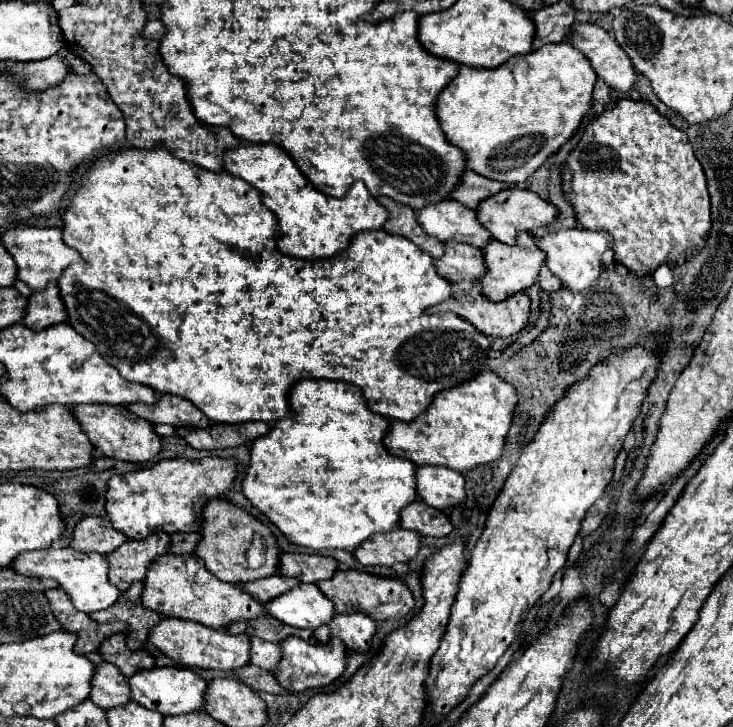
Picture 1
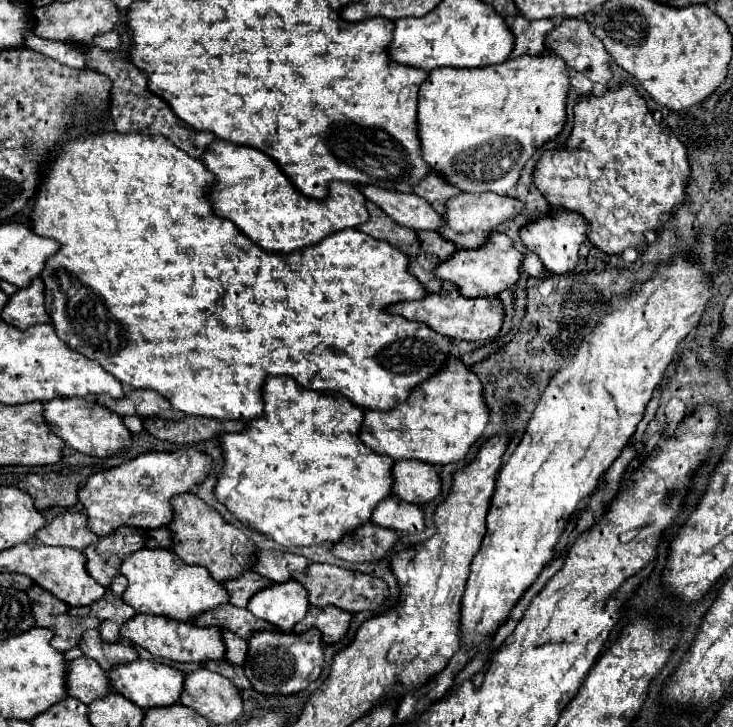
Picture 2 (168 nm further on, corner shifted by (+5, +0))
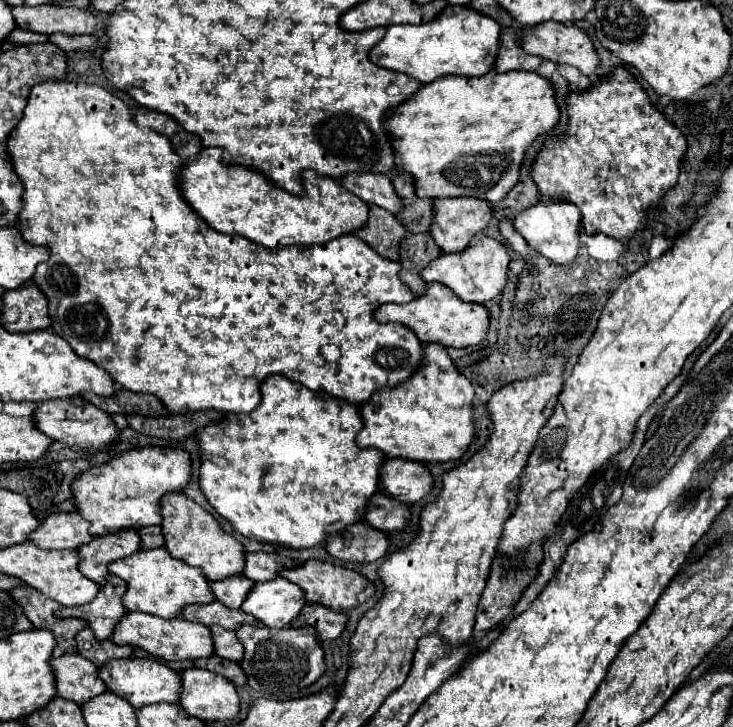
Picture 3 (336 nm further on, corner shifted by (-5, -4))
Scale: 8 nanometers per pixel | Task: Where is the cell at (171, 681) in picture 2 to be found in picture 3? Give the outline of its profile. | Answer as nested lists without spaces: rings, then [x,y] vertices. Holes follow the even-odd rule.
[[[128,657],[126,661],[110,661],[110,665],[104,665],[100,669],[100,673],[102,673],[102,679],[106,681],[108,691],[128,699],[130,705],[134,705],[136,709],[140,709],[144,705],[152,705],[152,703],[162,703],[162,701],[166,701],[166,703],[180,701],[182,679],[176,671],[172,671],[170,667],[166,667],[160,661]]]

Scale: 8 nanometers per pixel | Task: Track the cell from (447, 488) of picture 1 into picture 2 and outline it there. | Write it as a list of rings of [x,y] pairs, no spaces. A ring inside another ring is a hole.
[[[394,461],[392,477],[396,477],[396,481],[392,485],[392,493],[398,495],[400,499],[408,501],[408,503],[422,505],[422,503],[428,503],[428,501],[432,501],[440,495],[440,477],[438,477],[436,469],[428,463],[422,463],[422,461]]]

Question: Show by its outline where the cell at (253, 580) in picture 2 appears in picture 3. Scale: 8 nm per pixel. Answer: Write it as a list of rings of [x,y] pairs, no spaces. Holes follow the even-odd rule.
[[[234,575],[230,579],[222,579],[222,581],[214,581],[210,583],[214,595],[218,601],[222,601],[224,605],[230,605],[232,609],[240,609],[242,603],[246,601],[248,593],[252,591],[256,583],[250,581],[244,575]]]

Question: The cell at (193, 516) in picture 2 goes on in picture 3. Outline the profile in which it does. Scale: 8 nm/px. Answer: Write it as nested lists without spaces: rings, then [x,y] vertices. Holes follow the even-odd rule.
[[[168,493],[162,497],[162,533],[166,539],[166,549],[172,557],[200,567],[210,581],[222,581],[242,573],[242,563],[246,557],[244,545],[230,533],[226,533],[216,517],[204,507],[194,503],[184,493]]]

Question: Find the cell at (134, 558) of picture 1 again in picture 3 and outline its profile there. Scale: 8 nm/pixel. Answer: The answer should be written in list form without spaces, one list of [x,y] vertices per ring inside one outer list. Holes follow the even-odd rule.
[[[134,529],[106,533],[90,541],[90,545],[82,545],[82,549],[78,549],[82,567],[80,571],[98,585],[104,585],[106,575],[110,573],[108,565],[136,553],[138,549],[140,549],[140,537]]]

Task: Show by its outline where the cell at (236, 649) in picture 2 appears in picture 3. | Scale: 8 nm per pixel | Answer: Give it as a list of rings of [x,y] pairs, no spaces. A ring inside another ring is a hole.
[[[212,625],[210,629],[214,633],[214,649],[216,649],[216,655],[222,657],[222,659],[240,663],[242,657],[244,657],[244,647],[238,641],[236,633],[230,633],[228,629],[222,629],[218,625]]]

